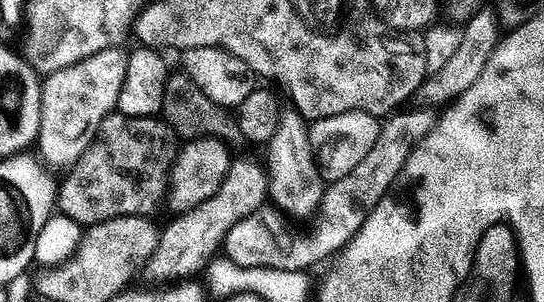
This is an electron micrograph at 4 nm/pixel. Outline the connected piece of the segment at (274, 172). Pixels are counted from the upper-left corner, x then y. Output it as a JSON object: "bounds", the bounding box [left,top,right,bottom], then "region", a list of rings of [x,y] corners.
{"bounds":[267,108,327,219],"region":[[[289,108],[282,115],[280,128],[267,144],[269,162],[269,198],[285,214],[293,218],[312,219],[321,208],[321,198],[327,185],[321,177],[313,159],[313,149],[309,143],[309,126],[296,110]]]}

